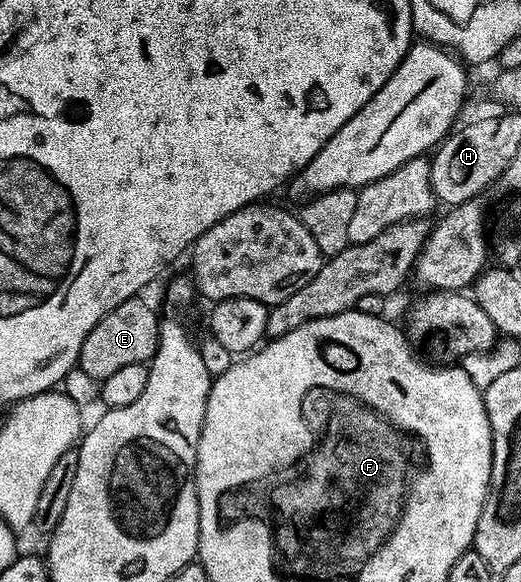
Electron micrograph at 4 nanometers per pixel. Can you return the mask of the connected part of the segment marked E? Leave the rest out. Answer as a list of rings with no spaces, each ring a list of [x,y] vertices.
[[[137,295],[133,296],[131,300],[120,302],[120,306],[116,306],[116,310],[112,310],[107,316],[100,318],[100,322],[96,322],[96,326],[92,326],[92,330],[84,338],[84,346],[80,346],[77,362],[80,372],[82,368],[84,375],[91,376],[95,382],[101,382],[107,380],[110,375],[116,374],[116,370],[121,370],[124,366],[146,364],[154,357],[158,349],[160,316],[159,313],[154,313],[154,308],[148,301],[142,299],[141,295]]]

